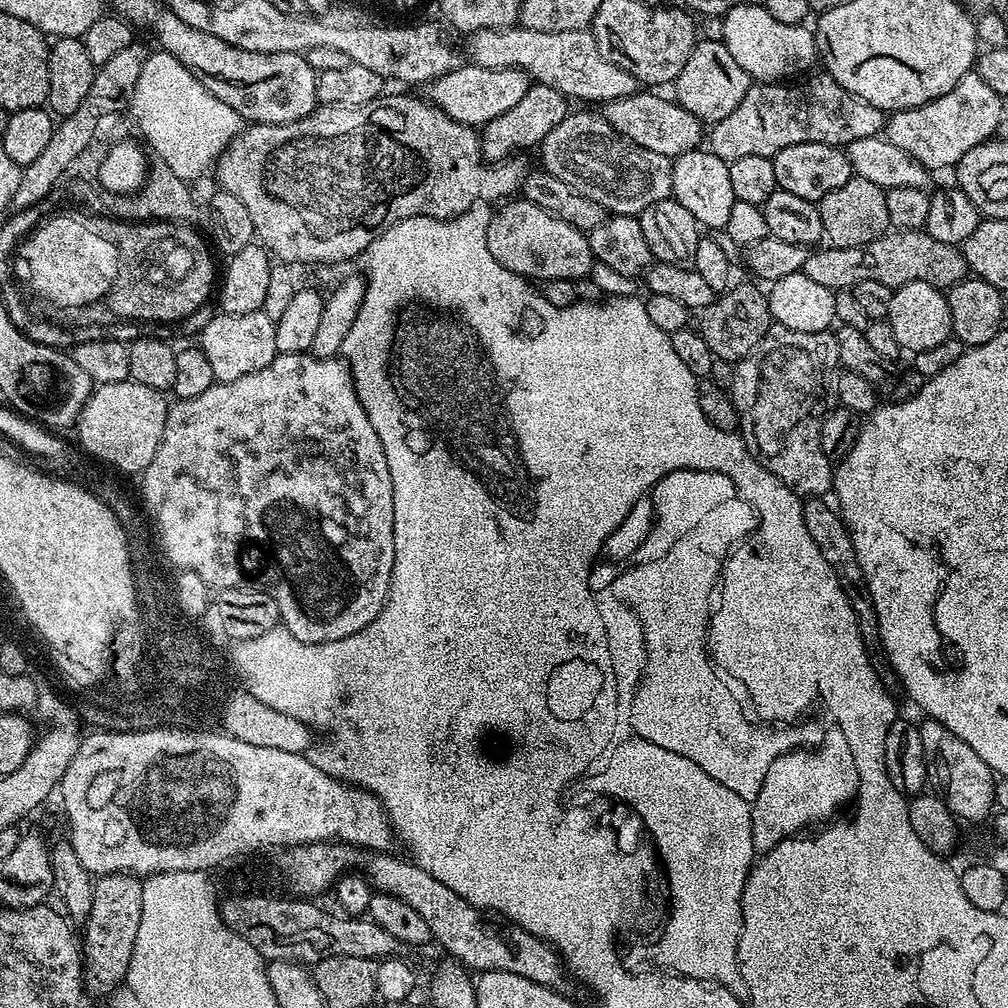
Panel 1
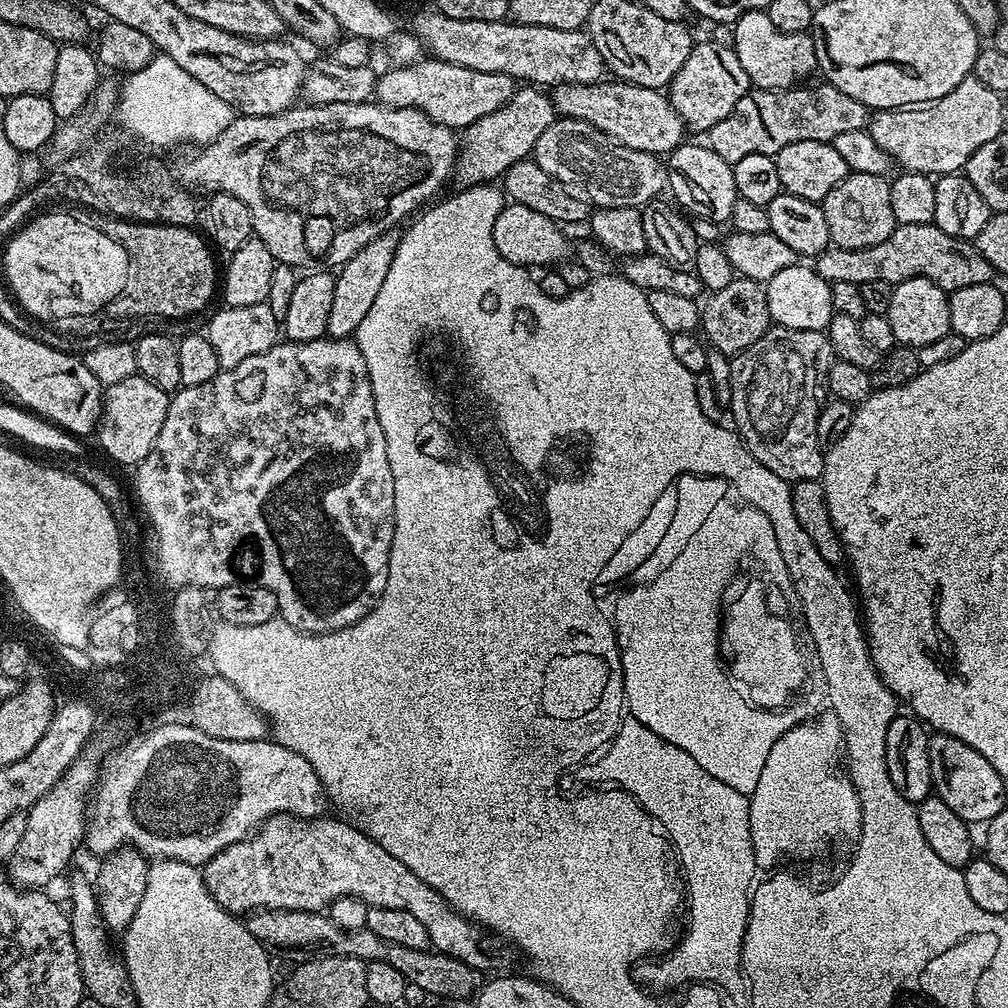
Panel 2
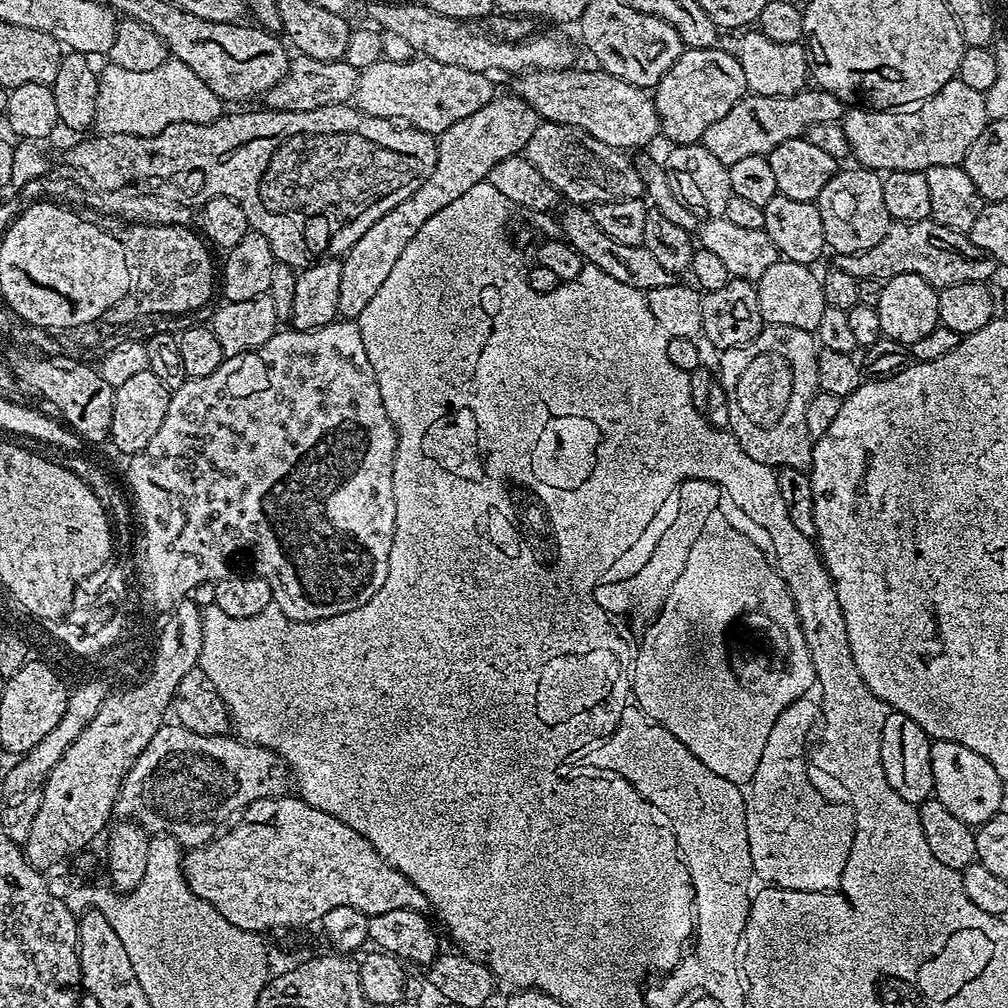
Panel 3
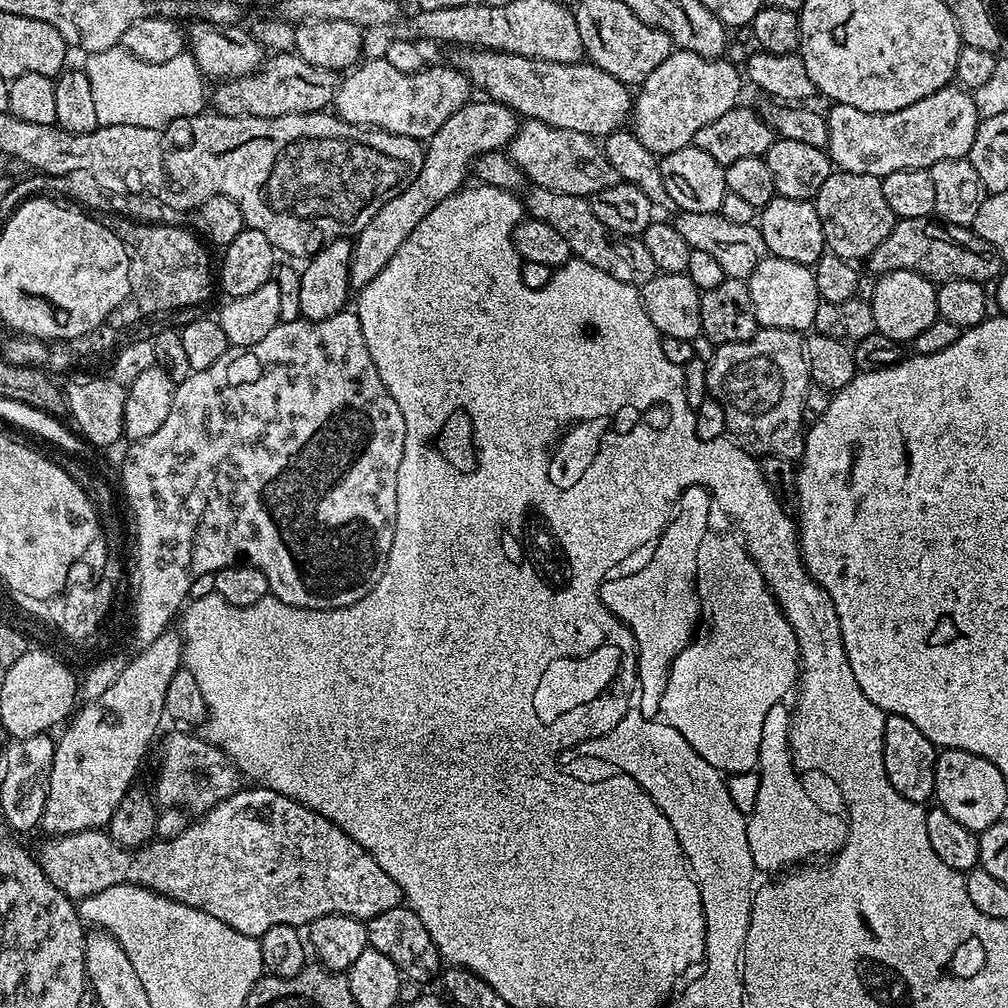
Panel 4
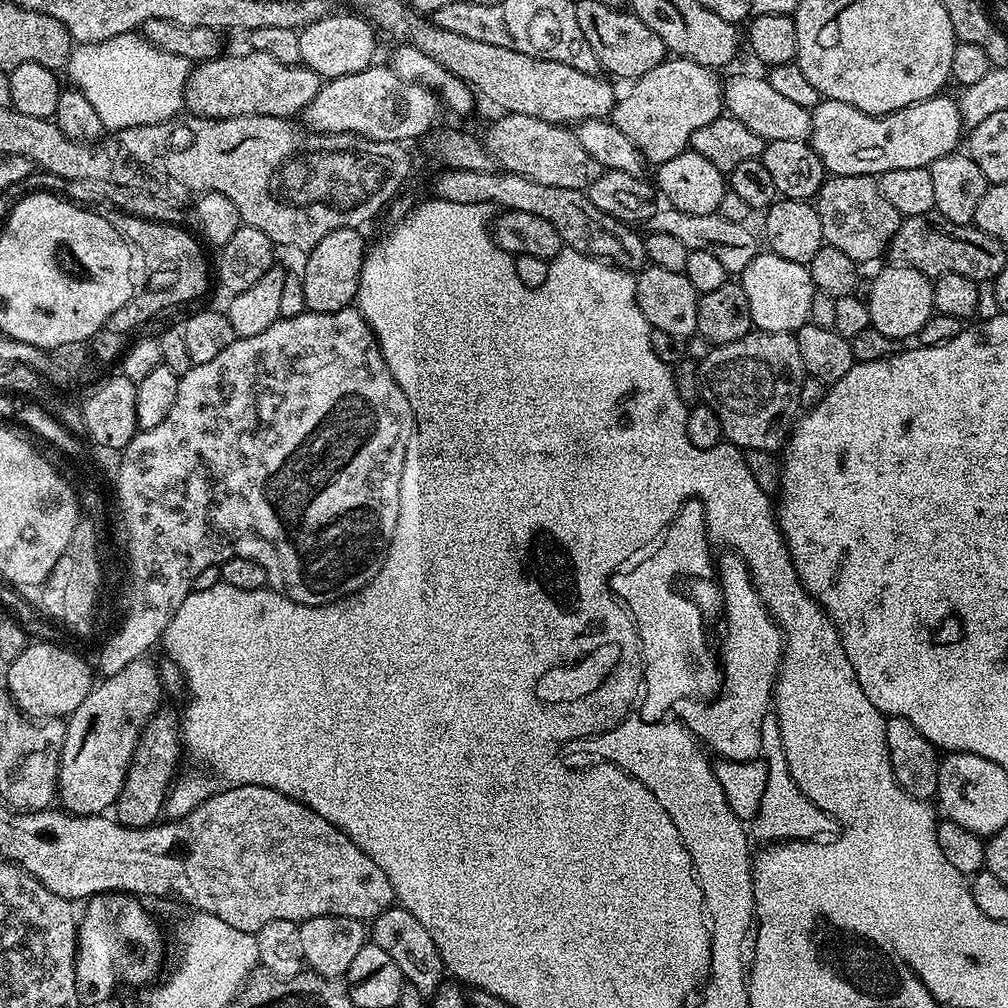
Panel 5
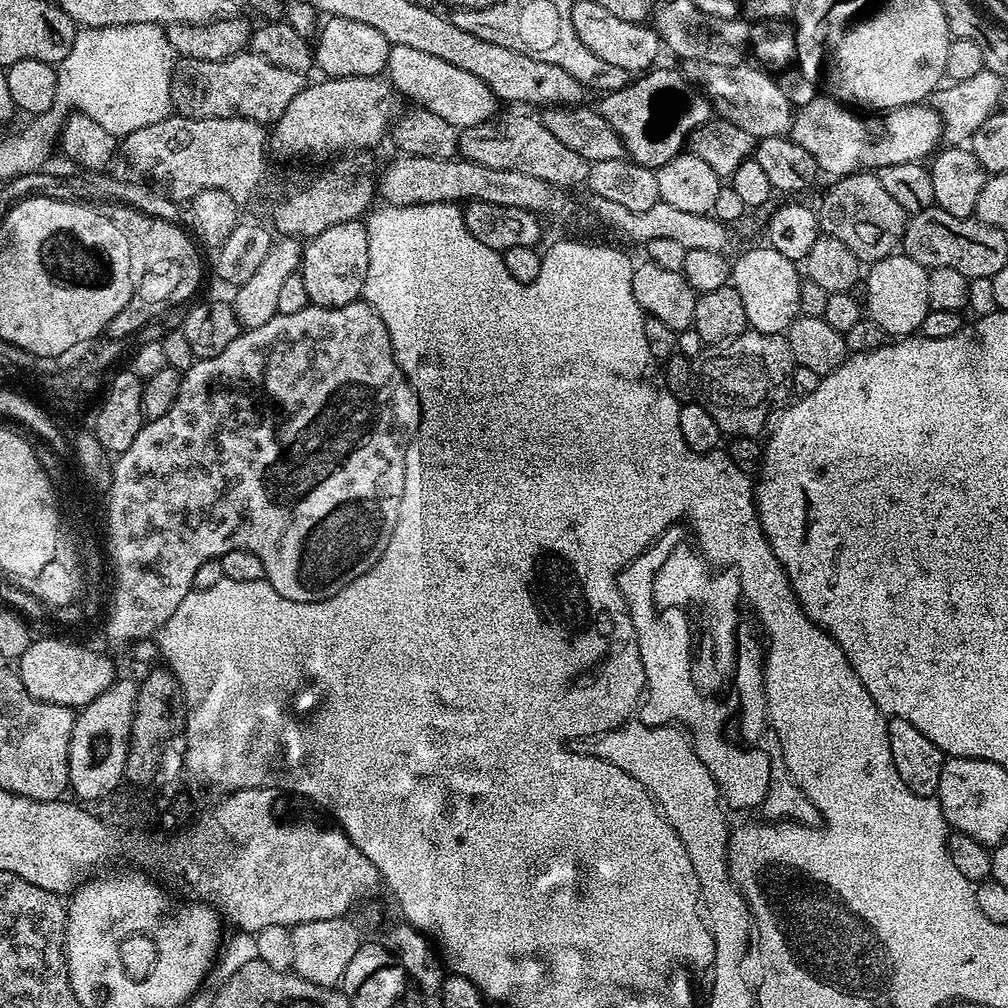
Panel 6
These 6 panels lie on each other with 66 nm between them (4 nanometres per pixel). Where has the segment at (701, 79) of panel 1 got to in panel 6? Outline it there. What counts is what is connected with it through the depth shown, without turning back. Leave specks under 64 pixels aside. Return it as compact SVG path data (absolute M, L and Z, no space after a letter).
M660 67L637 75L622 90L607 93L598 104L598 111L623 142L625 153L636 164L653 170L685 151L689 134L714 116L707 96L693 87L683 71Z

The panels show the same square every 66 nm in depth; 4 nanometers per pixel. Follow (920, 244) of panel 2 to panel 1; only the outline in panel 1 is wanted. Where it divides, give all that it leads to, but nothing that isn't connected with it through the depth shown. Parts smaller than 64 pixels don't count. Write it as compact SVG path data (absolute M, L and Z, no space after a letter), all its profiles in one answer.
M889 230L874 242L866 242L862 246L820 246L809 251L802 271L806 278L818 282L818 286L833 290L852 290L862 282L880 282L893 290L910 282L926 282L947 290L969 275L963 251L957 245L938 242L938 238L926 230Z

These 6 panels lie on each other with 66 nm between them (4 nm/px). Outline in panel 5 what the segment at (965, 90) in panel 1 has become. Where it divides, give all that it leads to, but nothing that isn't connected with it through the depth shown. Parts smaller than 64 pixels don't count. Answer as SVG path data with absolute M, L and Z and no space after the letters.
M937 94L931 96L929 100L923 100L917 104L911 104L906 106L902 110L897 112L887 112L885 116L871 116L869 112L863 112L858 110L854 106L850 106L846 102L838 102L837 100L825 100L821 99L820 103L815 108L811 109L812 114L812 134L810 137L810 143L812 149L818 154L818 158L823 162L825 169L831 175L834 176L870 176L878 178L883 172L889 172L890 170L910 170L911 168L928 168L938 158L942 158L946 154L957 151L961 147L962 137L966 132L966 125L962 114L960 113L959 103L955 99L952 100L945 94Z

